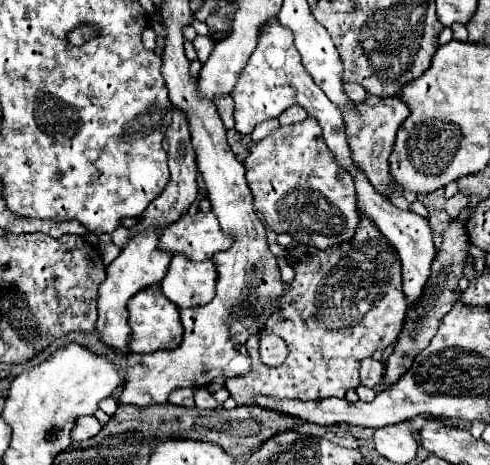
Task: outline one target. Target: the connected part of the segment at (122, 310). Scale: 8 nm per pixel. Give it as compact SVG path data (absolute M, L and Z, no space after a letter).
M149 229L129 241L129 245L121 251L121 255L107 267L107 279L99 285L97 295L97 335L99 341L111 349L115 349L117 355L129 355L129 339L131 339L131 327L127 323L127 301L141 289L161 283L161 279L167 275L171 255L157 249L157 239L161 235L161 229Z

